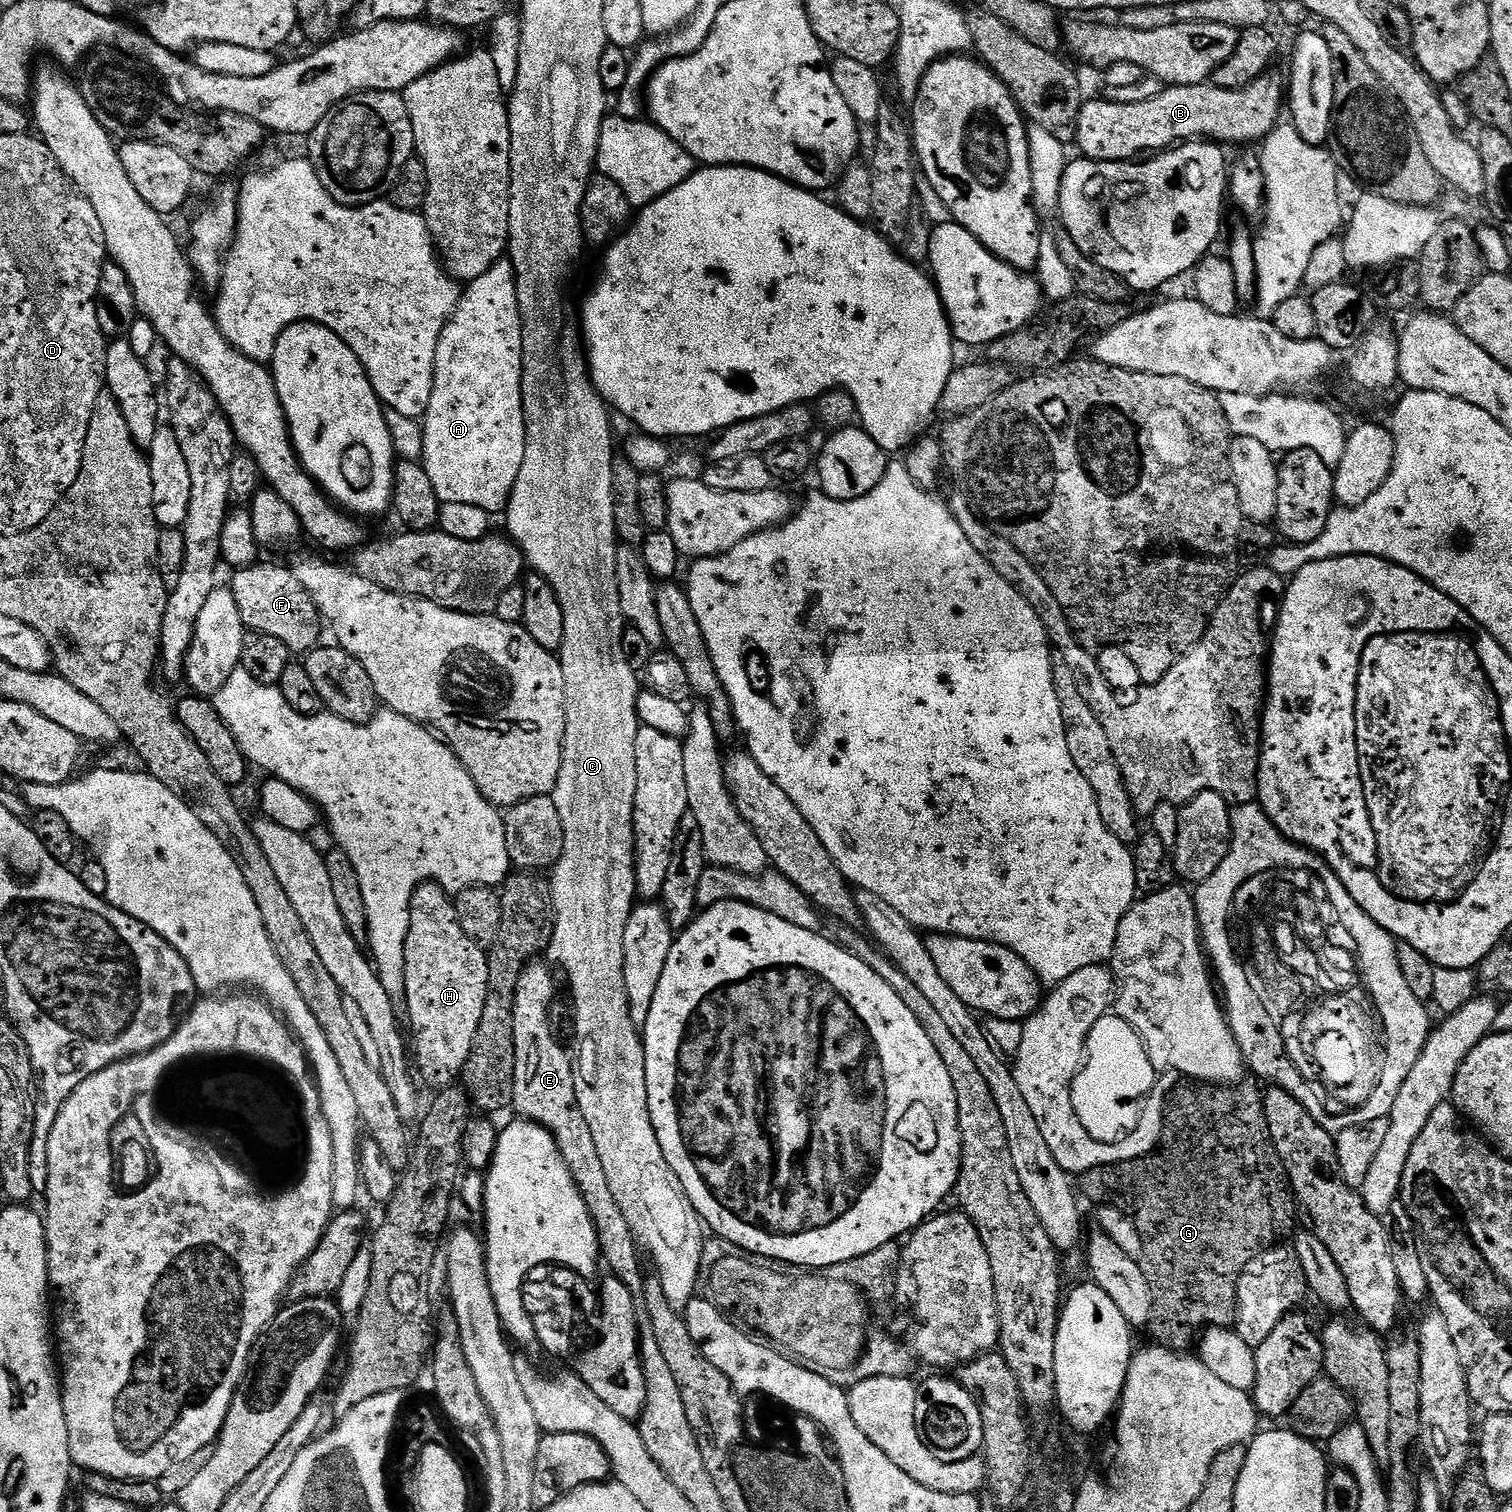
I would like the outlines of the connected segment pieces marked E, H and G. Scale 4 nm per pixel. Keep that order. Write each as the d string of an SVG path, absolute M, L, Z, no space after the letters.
M533 962L525 968L522 978L518 978L516 1005L514 1006L514 1046L516 1047L516 1089L514 1090L514 1108L523 1119L541 1124L556 1138L563 1152L572 1177L580 1185L580 1190L588 1201L588 1209L596 1222L600 1234L600 1251L603 1263L613 1277L621 1280L633 1294L643 1293L646 1272L640 1269L641 1249L636 1237L610 1190L602 1158L598 1158L598 1146L594 1146L594 1134L586 1126L586 1118L580 1109L576 1097L578 1068L568 1057L568 1052L556 1041L552 1033L552 999L556 996L556 980L552 972L541 962Z
M426 883L416 891L416 897L412 899L412 909L410 909L410 930L406 938L406 946L404 947L404 957L406 958L406 982L404 983L404 999L403 1003L408 1004L408 1018L412 1022L412 1030L416 1034L416 1044L414 1040L414 1062L420 1066L419 1075L424 1075L423 1083L434 1088L433 1090L441 1090L453 1087L463 1077L464 1069L468 1067L468 1059L472 1057L474 1050L474 1042L478 1034L478 1026L482 1022L482 1010L486 1010L486 998L488 997L488 952L481 948L480 945L473 942L470 934L466 934L466 930L462 928L458 920L458 910L456 909L455 899L449 892L444 889L441 884Z
M1184 1082L1184 1085L1181 1086L1180 1089L1177 1090L1176 1093L1172 1096L1172 1101L1168 1104L1168 1117L1164 1120L1164 1133L1160 1136L1160 1145L1157 1146L1153 1152L1148 1152L1145 1156L1136 1156L1133 1155L1131 1158L1126 1160L1119 1160L1118 1162L1114 1162L1113 1164L1101 1163L1097 1168L1091 1168L1090 1170L1086 1170L1079 1177L1078 1180L1078 1188L1082 1193L1083 1199L1090 1203L1096 1204L1095 1206L1103 1206L1106 1208L1117 1208L1118 1210L1122 1210L1126 1215L1132 1219L1134 1223L1136 1223L1136 1229L1140 1231L1140 1237L1144 1240L1144 1254L1142 1257L1142 1263L1144 1265L1144 1273L1146 1274L1146 1278L1150 1282L1150 1290L1152 1291L1152 1298L1154 1301L1154 1307L1152 1309L1152 1318L1153 1321L1150 1325L1150 1333L1152 1332L1152 1336L1157 1345L1167 1346L1169 1348L1175 1348L1177 1350L1184 1350L1188 1343L1195 1341L1197 1339L1198 1334L1203 1333L1205 1330L1210 1328L1232 1328L1233 1325L1237 1323L1238 1320L1238 1305L1236 1302L1236 1295L1238 1294L1238 1286L1240 1285L1240 1275L1246 1270L1246 1266L1249 1264L1255 1256L1262 1255L1263 1252L1267 1252L1270 1248L1275 1248L1277 1245L1281 1243L1280 1240L1283 1236L1291 1237L1293 1235L1294 1229L1297 1227L1296 1224L1296 1212L1298 1216L1298 1205L1296 1203L1296 1196L1292 1192L1292 1183L1288 1181L1288 1171L1286 1170L1286 1166L1282 1162L1282 1158L1278 1154L1278 1150L1276 1149L1276 1143L1272 1141L1270 1138L1270 1126L1266 1122L1266 1110L1264 1109L1264 1092L1261 1089L1256 1089L1252 1084L1244 1084L1245 1082L1236 1082L1231 1086L1225 1086L1223 1083L1209 1083L1209 1082Z

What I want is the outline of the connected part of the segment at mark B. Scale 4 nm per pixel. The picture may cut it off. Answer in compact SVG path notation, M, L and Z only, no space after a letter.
M1273 70L1265 71L1250 86L1238 90L1220 88L1214 82L1194 86L1164 86L1160 94L1146 102L1119 104L1105 98L1085 99L1076 119L1075 147L1080 147L1079 155L1089 160L1106 162L1128 162L1141 154L1156 154L1181 142L1192 142L1203 138L1221 146L1228 144L1248 144L1251 140L1263 141L1264 137L1277 127L1281 119L1280 107L1286 104L1286 80Z

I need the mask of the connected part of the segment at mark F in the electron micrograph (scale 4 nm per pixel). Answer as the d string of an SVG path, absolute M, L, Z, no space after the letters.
M257 562L249 568L238 568L231 573L230 587L234 600L238 602L245 629L249 633L278 638L292 654L307 654L321 643L322 617L318 606L314 606L314 598L310 598L306 586L298 582L291 567L283 568L280 564L264 563Z

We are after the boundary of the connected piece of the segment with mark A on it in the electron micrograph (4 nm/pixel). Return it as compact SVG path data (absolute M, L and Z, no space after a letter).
M505 258L494 262L494 266L490 266L482 278L467 285L455 314L448 320L438 344L434 394L422 423L391 410L384 414L397 457L400 460L422 461L426 474L430 474L430 482L434 482L434 494L438 494L441 504L463 502L478 506L478 510L486 510L489 514L503 513L507 509L526 454L523 373L524 335L516 271L512 261Z

